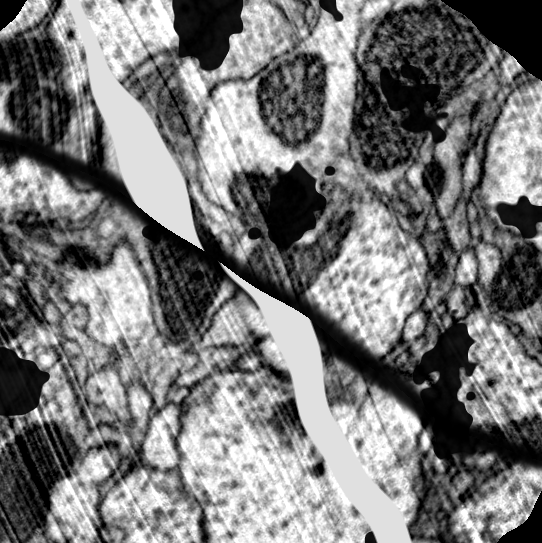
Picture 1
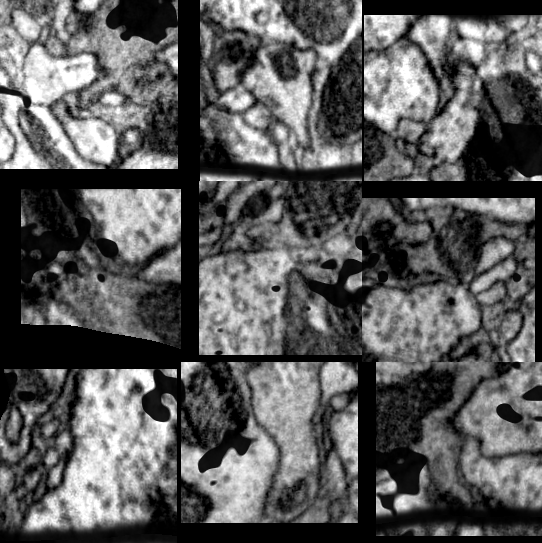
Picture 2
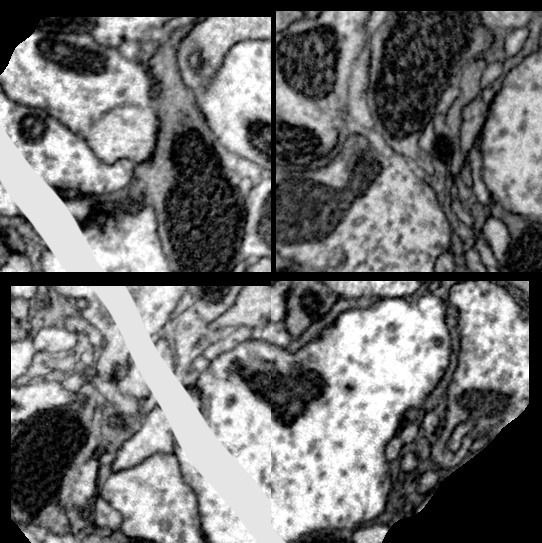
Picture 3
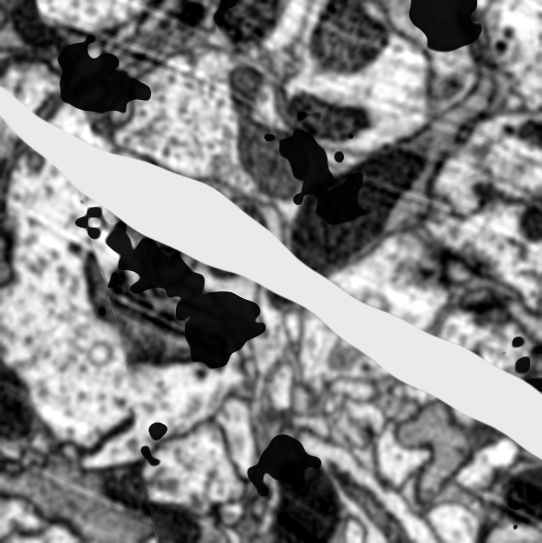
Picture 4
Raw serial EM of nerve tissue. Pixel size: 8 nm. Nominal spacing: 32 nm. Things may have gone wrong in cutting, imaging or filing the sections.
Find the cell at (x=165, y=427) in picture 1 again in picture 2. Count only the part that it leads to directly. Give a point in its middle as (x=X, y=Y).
(x=431, y=31)

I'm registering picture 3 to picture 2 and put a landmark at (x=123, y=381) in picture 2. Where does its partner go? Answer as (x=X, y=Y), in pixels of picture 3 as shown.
(x=406, y=333)

